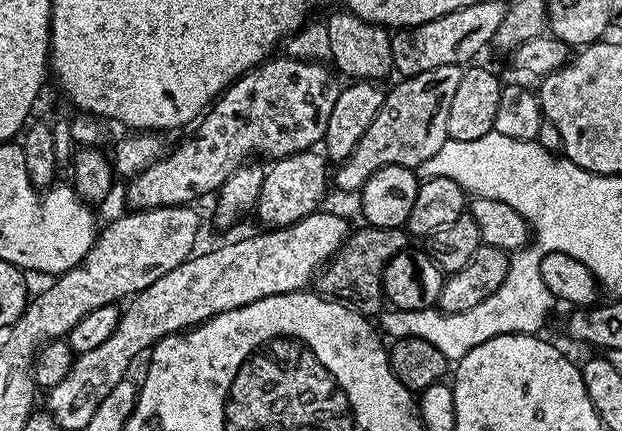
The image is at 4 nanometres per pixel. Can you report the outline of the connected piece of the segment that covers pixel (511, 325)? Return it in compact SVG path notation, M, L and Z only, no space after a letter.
M541 231L531 233L528 245L518 249L510 256L509 271L504 283L497 291L491 293L471 307L469 311L444 313L436 308L430 309L397 309L384 310L379 317L380 330L392 340L401 338L421 338L437 347L449 361L458 361L473 347L488 342L497 335L513 333L534 333L539 330L550 315L555 300L549 287L542 281L541 259L549 254Z

